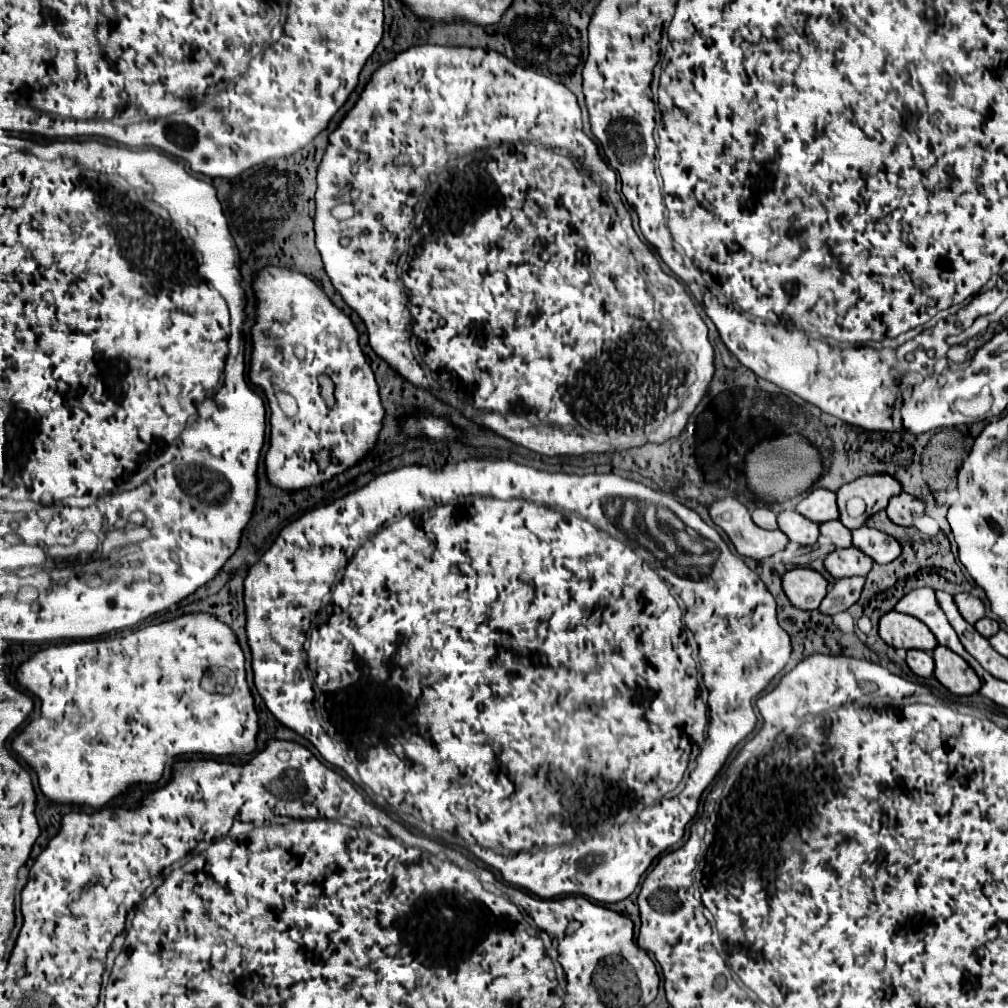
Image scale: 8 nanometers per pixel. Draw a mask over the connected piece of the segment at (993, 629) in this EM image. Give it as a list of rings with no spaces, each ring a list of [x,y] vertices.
[[[982,618],[982,620],[978,620],[976,624],[974,624],[974,628],[984,636],[984,638],[990,638],[990,636],[994,636],[1000,628],[998,628],[998,622],[996,620],[992,620],[992,618]]]

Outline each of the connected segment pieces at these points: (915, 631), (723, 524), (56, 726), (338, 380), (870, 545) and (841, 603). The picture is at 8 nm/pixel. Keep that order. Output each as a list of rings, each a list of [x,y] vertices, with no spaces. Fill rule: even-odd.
[[[890,610],[888,614],[884,614],[884,618],[880,618],[878,634],[892,648],[904,648],[904,650],[918,648],[924,652],[932,652],[938,646],[928,626],[896,610]]]
[[[736,498],[716,500],[708,506],[708,514],[712,522],[728,534],[740,556],[762,560],[784,550],[788,544],[788,538],[780,530],[758,528],[750,518],[748,508]]]
[[[186,614],[162,624],[154,624],[154,626],[146,626],[142,630],[135,631],[119,631],[116,635],[110,635],[99,639],[76,641],[69,644],[61,644],[60,646],[48,646],[40,650],[36,656],[32,656],[28,662],[24,662],[18,668],[18,682],[30,690],[32,694],[36,694],[42,700],[42,713],[39,718],[33,720],[29,724],[29,728],[24,728],[22,734],[18,734],[12,742],[12,748],[36,770],[38,774],[38,784],[40,790],[52,800],[52,802],[60,802],[60,804],[84,804],[84,806],[92,806],[92,808],[102,808],[104,804],[108,804],[114,796],[122,794],[130,784],[136,782],[158,782],[164,768],[168,764],[174,762],[176,756],[186,754],[186,752],[200,752],[200,754],[212,754],[212,756],[222,756],[222,754],[248,754],[252,750],[256,750],[256,734],[258,734],[258,714],[254,710],[254,700],[250,694],[250,688],[246,684],[246,674],[244,674],[244,654],[242,648],[238,646],[238,640],[234,636],[234,632],[222,624],[220,620],[216,620],[210,614]],[[218,666],[218,668],[228,668],[234,674],[234,688],[228,694],[220,694],[220,692],[208,692],[202,690],[200,682],[206,674],[208,668]]]
[[[264,266],[252,278],[252,290],[256,296],[256,324],[252,326],[252,354],[250,354],[250,382],[260,386],[270,406],[270,448],[264,458],[268,484],[278,490],[304,490],[330,482],[334,476],[356,466],[366,458],[382,430],[384,406],[380,402],[378,384],[370,364],[366,362],[358,344],[358,330],[352,320],[332,304],[326,292],[316,286],[306,274],[286,266]],[[322,376],[328,376],[334,384],[334,400],[328,404],[328,394],[322,390]],[[276,392],[288,392],[298,402],[298,412],[286,416],[276,400]]]
[[[868,526],[852,530],[852,546],[858,548],[860,552],[864,552],[866,556],[870,556],[878,564],[888,564],[888,562],[896,560],[902,552],[902,546],[896,538],[892,538],[880,530],[868,528]]]
[[[844,578],[844,580],[836,580],[834,586],[828,590],[826,598],[822,600],[818,612],[834,616],[836,612],[844,612],[848,610],[862,592],[864,586],[864,578]]]

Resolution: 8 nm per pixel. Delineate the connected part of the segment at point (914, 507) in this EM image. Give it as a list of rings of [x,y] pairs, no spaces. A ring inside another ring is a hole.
[[[900,492],[890,498],[890,502],[886,506],[886,514],[898,526],[912,526],[912,520],[916,516],[924,514],[924,504],[918,498],[914,498],[912,494]]]

